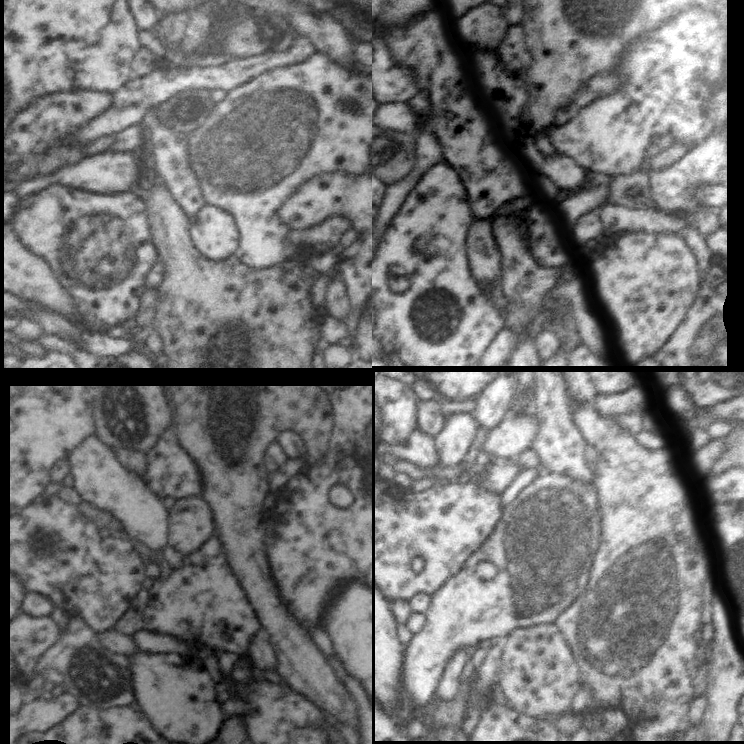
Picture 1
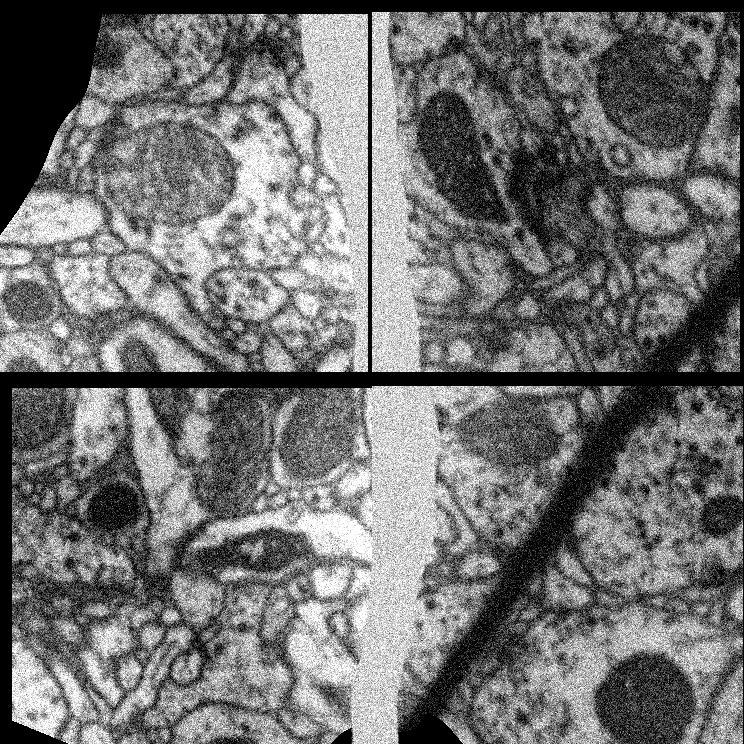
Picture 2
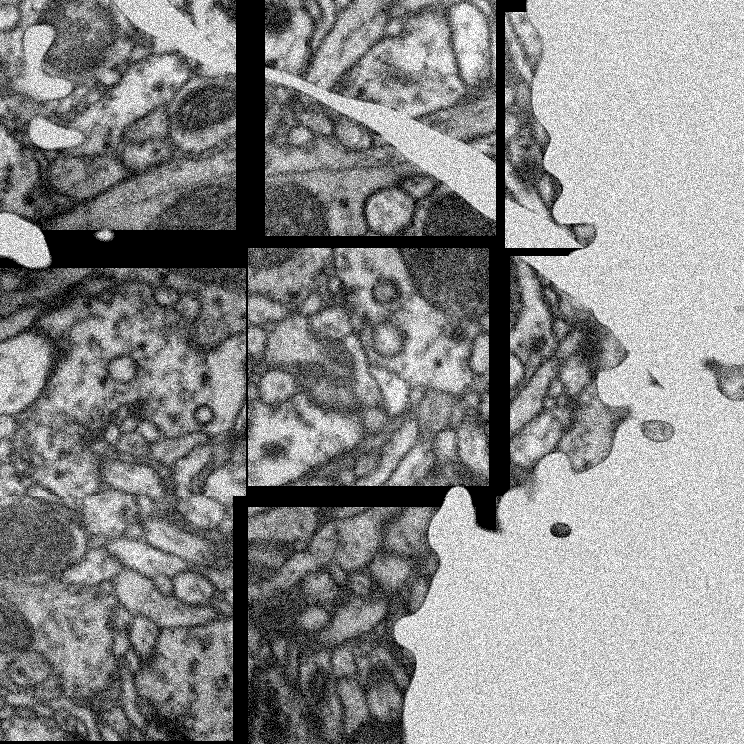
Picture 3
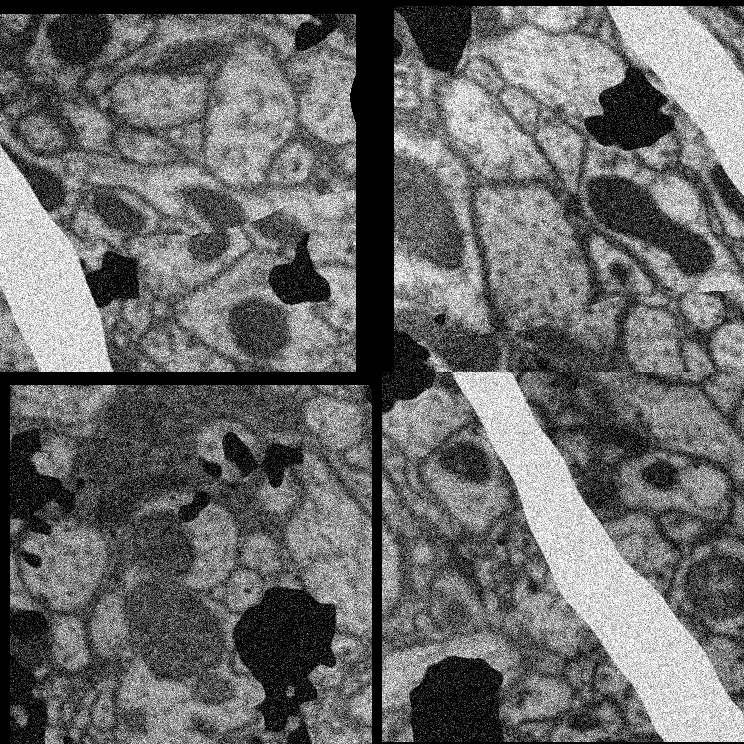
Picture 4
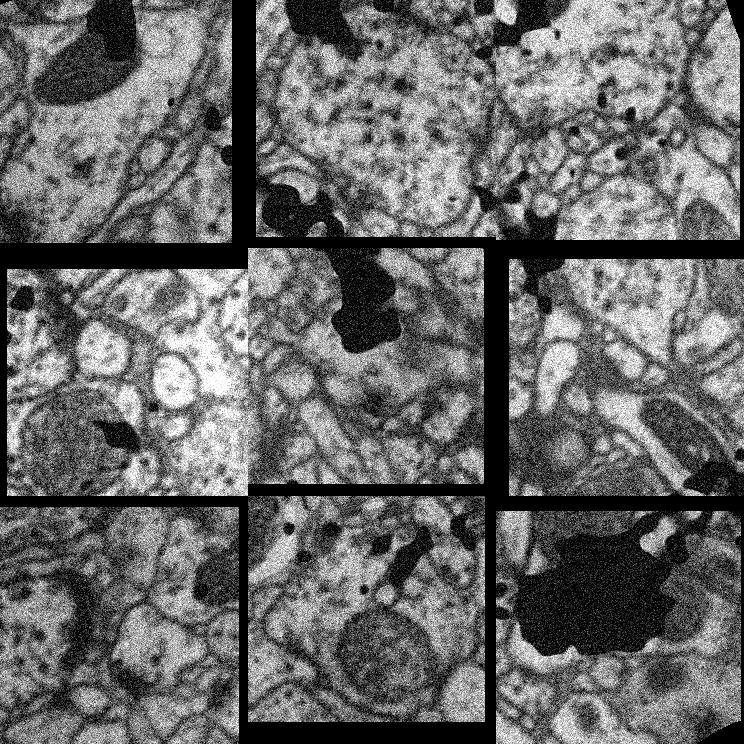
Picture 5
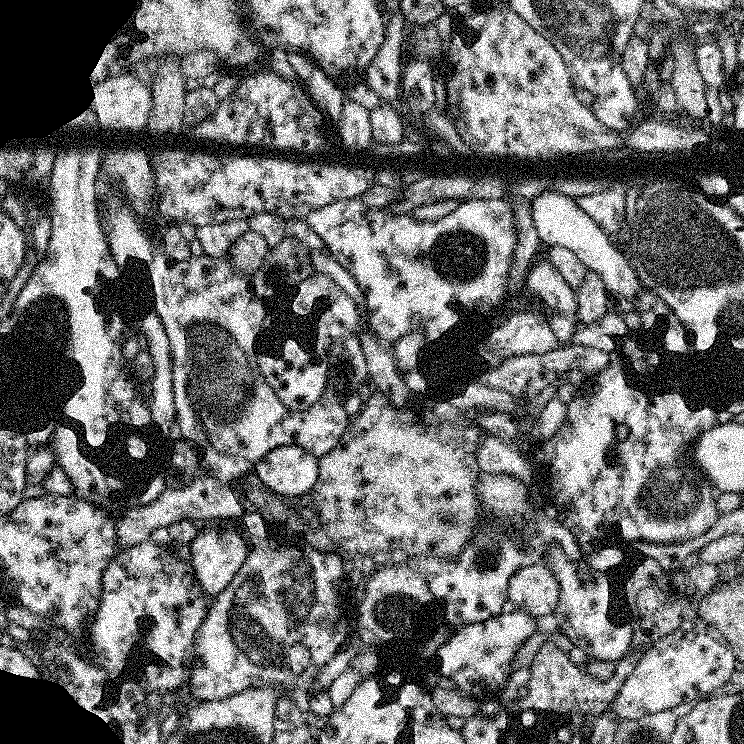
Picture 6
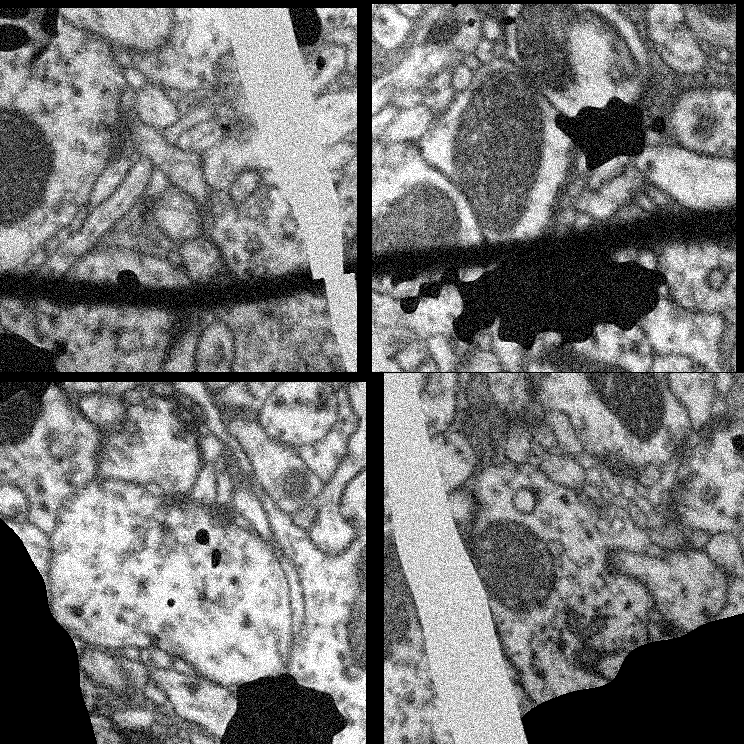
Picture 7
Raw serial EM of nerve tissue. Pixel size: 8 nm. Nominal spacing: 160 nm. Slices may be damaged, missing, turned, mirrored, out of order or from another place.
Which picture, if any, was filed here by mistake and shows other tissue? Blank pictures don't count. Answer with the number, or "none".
4

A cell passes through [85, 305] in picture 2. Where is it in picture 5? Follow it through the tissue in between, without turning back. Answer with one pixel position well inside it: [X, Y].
[533, 694]

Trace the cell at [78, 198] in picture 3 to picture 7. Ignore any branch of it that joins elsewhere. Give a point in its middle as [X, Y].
[692, 377]

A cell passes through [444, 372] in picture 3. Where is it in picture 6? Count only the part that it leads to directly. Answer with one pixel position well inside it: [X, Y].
[211, 321]

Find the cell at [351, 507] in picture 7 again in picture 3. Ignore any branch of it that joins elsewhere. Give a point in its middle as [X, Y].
[390, 212]

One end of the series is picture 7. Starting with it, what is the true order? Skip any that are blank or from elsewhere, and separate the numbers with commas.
7, 2, 5, 6, 1, 3

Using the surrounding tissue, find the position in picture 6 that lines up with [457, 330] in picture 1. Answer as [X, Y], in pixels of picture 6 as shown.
[482, 242]

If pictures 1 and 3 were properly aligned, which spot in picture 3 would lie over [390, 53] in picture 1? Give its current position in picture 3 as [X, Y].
[558, 429]

